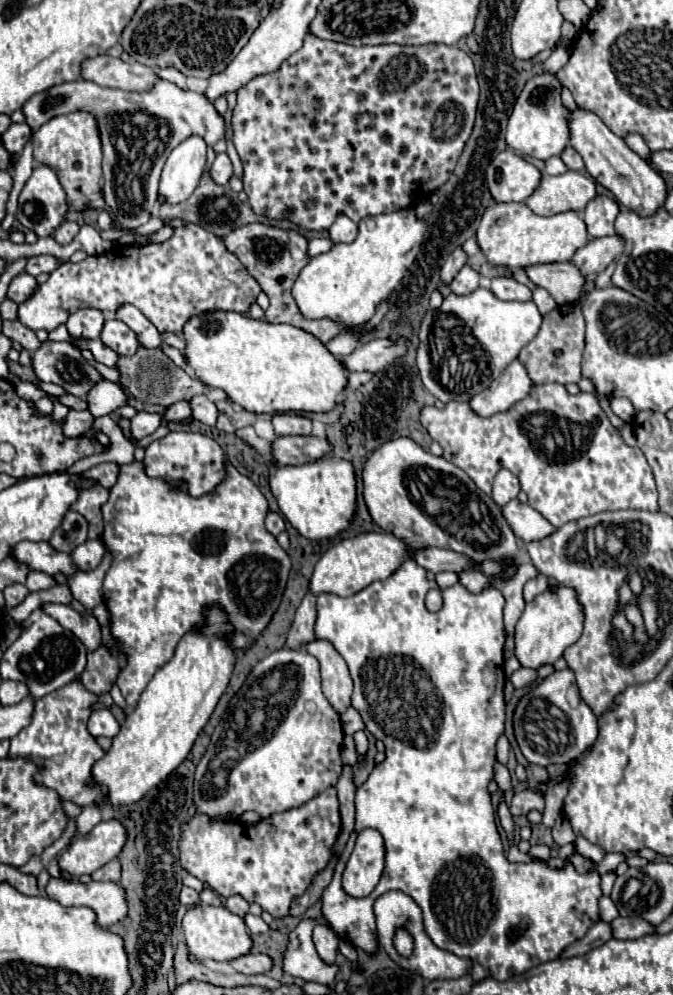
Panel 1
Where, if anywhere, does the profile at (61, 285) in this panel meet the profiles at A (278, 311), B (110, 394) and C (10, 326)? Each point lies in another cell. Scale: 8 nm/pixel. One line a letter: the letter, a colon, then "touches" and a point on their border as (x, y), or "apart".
A: touches (242, 263)
B: apart
C: touches (26, 325)

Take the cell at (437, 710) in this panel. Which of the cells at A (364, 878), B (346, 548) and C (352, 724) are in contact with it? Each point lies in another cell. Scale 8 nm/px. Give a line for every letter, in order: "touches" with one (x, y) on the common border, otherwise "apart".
A: touches (349, 857)
B: touches (364, 586)
C: touches (360, 716)

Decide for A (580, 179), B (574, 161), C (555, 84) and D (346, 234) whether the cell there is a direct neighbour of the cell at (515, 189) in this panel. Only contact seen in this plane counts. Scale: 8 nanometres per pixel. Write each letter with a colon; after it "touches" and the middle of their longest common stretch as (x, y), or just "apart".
A: touches (535, 189)
B: apart
C: touches (519, 154)
D: apart

